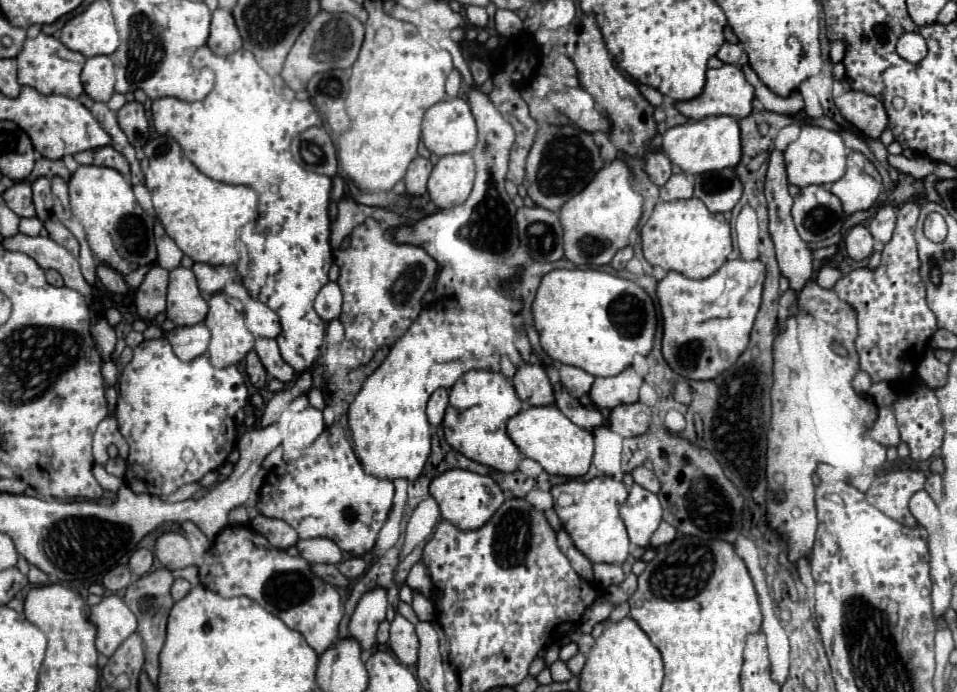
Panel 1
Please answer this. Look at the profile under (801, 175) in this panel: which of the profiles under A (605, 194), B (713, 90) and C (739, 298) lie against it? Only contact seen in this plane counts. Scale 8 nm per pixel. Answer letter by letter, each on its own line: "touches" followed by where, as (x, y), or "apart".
A: apart
B: apart
C: apart

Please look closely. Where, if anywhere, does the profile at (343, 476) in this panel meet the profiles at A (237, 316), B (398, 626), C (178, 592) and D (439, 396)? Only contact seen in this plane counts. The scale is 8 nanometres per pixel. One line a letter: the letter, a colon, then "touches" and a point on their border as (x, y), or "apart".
A: apart
B: apart
C: apart
D: apart

